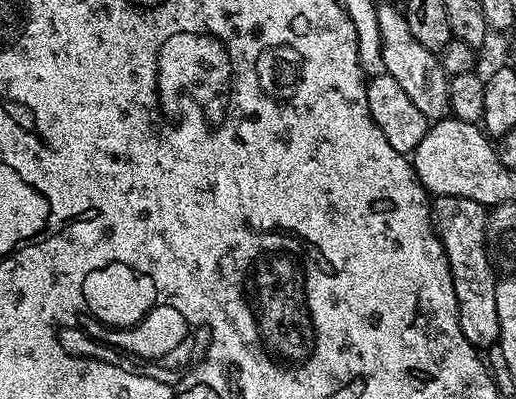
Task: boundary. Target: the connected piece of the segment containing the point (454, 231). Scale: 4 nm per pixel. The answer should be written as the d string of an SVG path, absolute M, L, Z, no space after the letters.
M458 196L435 197L432 202L432 221L448 256L452 284L456 288L460 332L464 332L464 340L475 348L493 347L500 336L500 316L496 316L498 282L494 278L496 270L486 248L487 213L487 207Z

